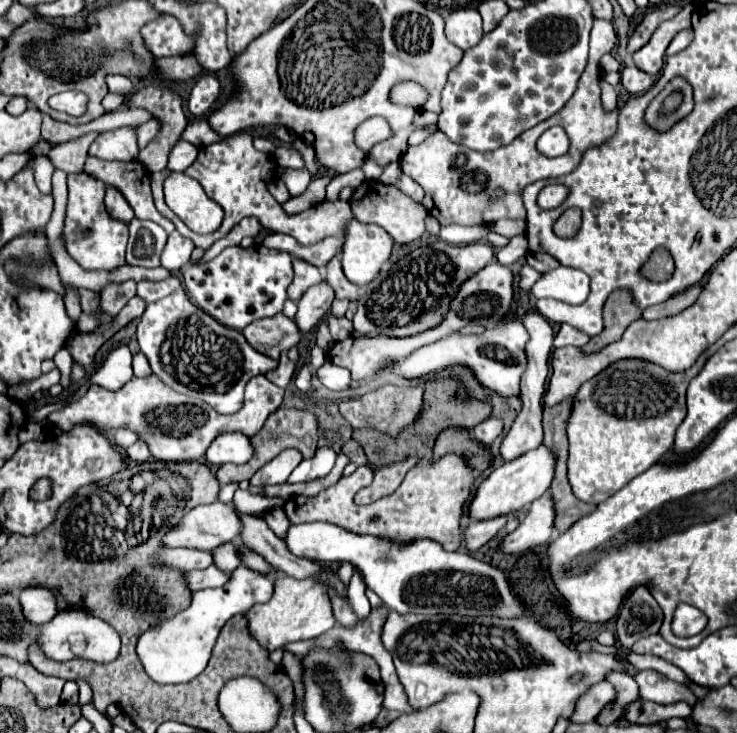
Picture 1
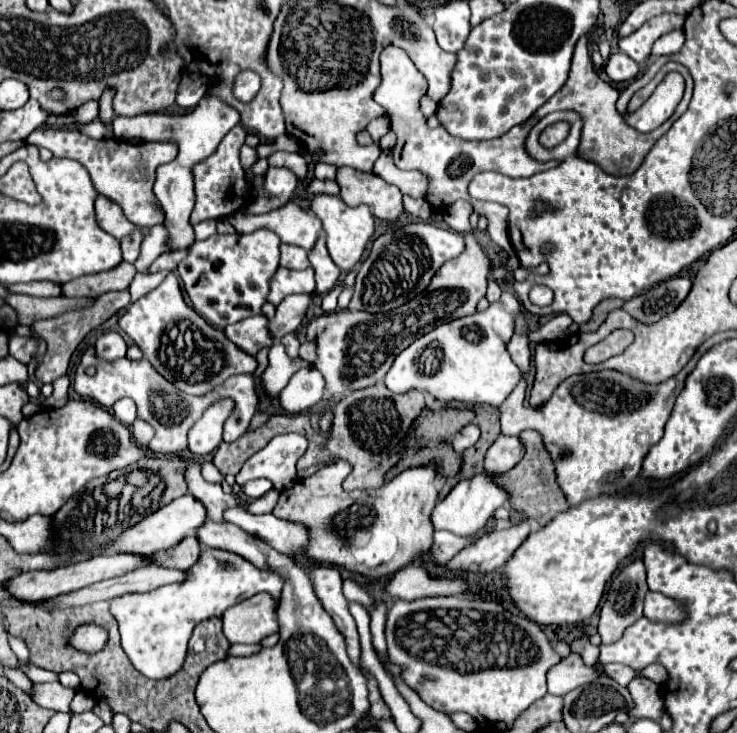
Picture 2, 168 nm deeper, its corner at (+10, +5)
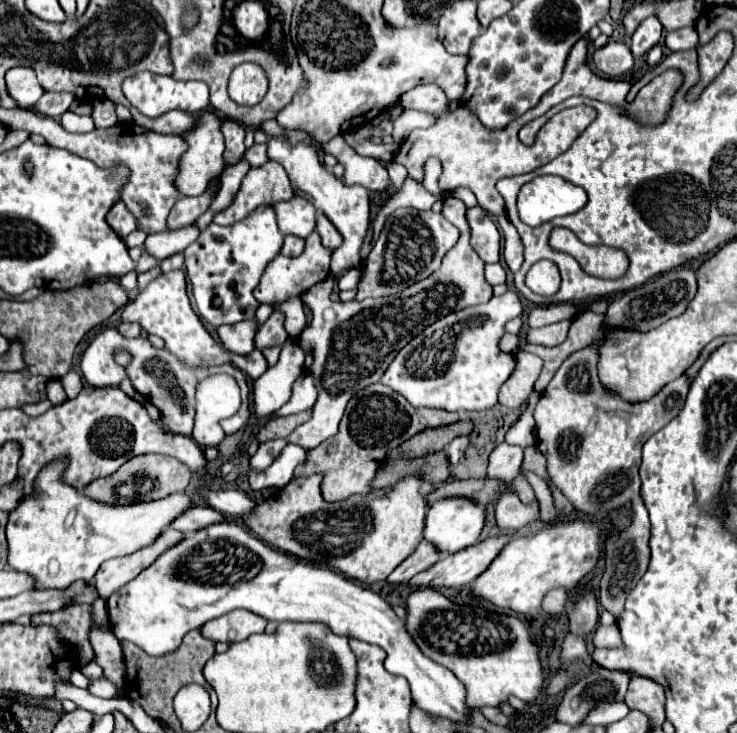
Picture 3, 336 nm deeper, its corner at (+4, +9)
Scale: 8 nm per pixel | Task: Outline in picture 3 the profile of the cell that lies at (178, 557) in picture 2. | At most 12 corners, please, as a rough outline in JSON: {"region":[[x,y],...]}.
{"region":[[166,529],[150,547],[106,561],[96,573],[106,599],[138,577],[184,533]]}

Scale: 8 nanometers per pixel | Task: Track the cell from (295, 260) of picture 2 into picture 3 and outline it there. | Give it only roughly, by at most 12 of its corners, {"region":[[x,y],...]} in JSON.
{"region":[[288,235],[284,239],[282,255],[302,255],[304,239]]}

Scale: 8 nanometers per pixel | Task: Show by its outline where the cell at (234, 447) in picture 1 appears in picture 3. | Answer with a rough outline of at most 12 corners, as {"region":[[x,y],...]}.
{"region":[[230,375],[198,383],[192,437],[200,447],[224,439],[220,421],[240,409]]}

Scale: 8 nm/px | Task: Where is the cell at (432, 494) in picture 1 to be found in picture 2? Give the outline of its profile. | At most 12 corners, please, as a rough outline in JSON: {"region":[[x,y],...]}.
{"region":[[336,461],[280,493],[306,557],[378,579],[430,549],[434,465],[350,493]]}

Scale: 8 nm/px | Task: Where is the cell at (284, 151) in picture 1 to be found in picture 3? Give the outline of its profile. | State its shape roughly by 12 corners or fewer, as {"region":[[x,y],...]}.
{"region":[[268,141],[294,193],[310,199],[344,241],[332,275],[362,261],[370,197],[326,171],[308,143]]}

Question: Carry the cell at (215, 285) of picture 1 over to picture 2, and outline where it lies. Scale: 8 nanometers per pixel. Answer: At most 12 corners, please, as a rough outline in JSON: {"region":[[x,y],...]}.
{"region":[[270,229],[196,241],[178,265],[216,329],[258,315],[278,269]]}

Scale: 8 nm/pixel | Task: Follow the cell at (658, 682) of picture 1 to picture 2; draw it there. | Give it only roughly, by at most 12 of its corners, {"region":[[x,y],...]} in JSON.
{"region":[[570,653],[548,671],[548,693],[566,695],[598,677]]}

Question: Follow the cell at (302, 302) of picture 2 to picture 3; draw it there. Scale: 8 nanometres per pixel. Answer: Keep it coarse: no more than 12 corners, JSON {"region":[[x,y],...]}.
{"region":[[284,313],[258,327],[256,349],[282,345],[288,337]]}

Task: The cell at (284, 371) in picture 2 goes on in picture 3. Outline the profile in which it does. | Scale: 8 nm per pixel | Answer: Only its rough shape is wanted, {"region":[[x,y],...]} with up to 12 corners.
{"region":[[288,337],[278,363],[254,381],[254,413],[272,415],[304,373],[304,349]]}

